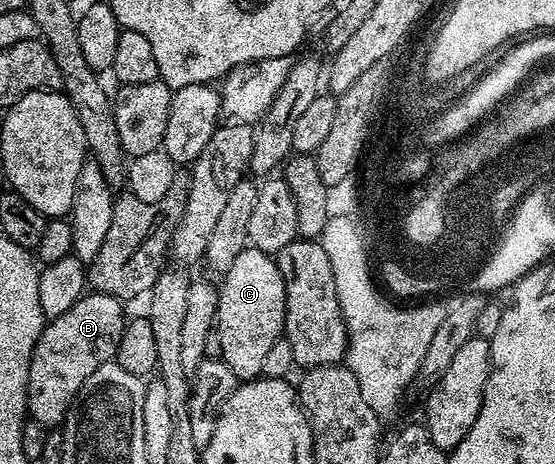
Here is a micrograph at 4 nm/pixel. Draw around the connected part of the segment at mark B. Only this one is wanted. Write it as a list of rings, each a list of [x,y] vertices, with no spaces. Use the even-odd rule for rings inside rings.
[[[85,293],[70,308],[70,312],[62,312],[62,316],[51,319],[38,336],[38,344],[34,344],[34,352],[30,360],[30,376],[28,377],[28,418],[42,424],[46,428],[56,428],[68,417],[68,412],[75,402],[82,384],[102,368],[102,364],[113,361],[118,348],[118,340],[122,340],[122,332],[126,321],[125,303],[109,294]]]

